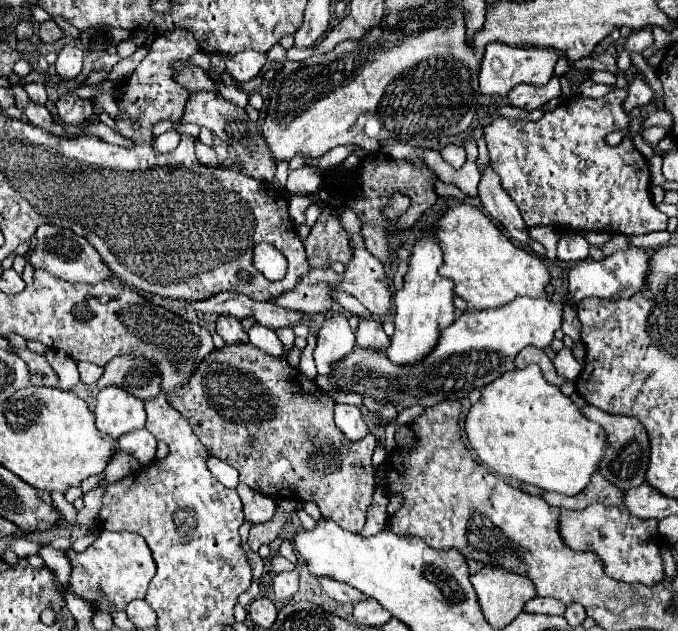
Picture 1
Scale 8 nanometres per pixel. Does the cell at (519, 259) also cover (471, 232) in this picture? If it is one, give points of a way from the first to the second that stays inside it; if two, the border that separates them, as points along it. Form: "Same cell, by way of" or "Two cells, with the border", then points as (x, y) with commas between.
Same cell, by way of (516, 264), (491, 264)

